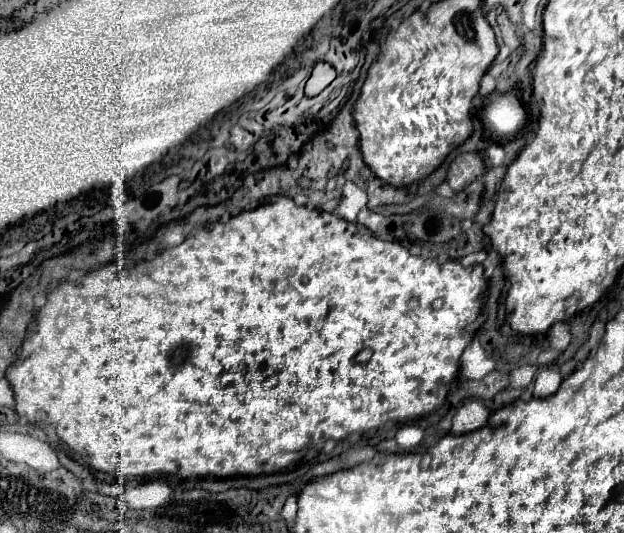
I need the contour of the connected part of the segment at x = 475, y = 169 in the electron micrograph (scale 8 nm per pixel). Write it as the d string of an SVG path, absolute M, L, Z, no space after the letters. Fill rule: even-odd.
M458 154L450 166L448 166L448 176L446 182L454 192L464 190L470 182L474 182L482 172L486 170L480 154Z

